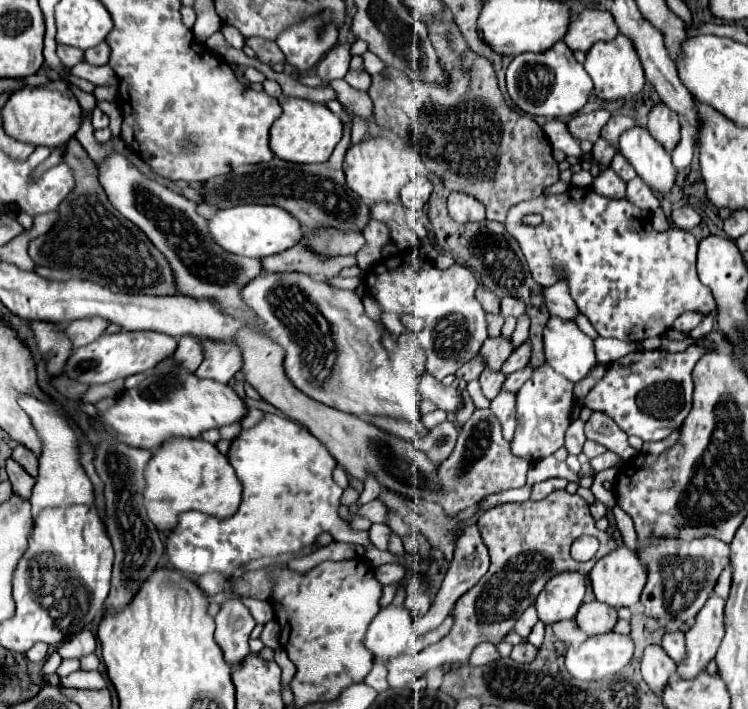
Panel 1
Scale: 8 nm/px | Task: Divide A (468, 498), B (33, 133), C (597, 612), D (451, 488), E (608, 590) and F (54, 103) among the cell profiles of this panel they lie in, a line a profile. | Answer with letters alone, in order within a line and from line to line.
A D
B F
C
E

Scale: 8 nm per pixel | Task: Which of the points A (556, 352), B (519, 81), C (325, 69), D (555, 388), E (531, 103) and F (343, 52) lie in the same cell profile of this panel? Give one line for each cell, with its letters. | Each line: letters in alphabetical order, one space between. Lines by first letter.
A
B E
C F
D

